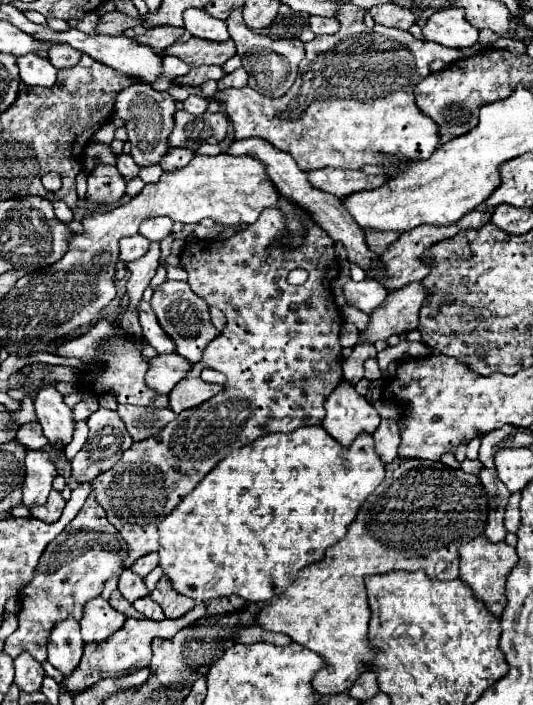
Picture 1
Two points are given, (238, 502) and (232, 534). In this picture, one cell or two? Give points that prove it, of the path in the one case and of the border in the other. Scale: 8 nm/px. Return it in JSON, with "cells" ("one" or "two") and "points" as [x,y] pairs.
{"cells":"one","points":[[237,517]]}

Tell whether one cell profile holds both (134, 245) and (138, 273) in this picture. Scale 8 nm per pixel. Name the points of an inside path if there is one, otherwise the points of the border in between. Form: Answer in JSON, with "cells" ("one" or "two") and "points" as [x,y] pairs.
{"cells":"two","points":[[126,263],[142,258],[149,251],[150,245],[152,243]]}

